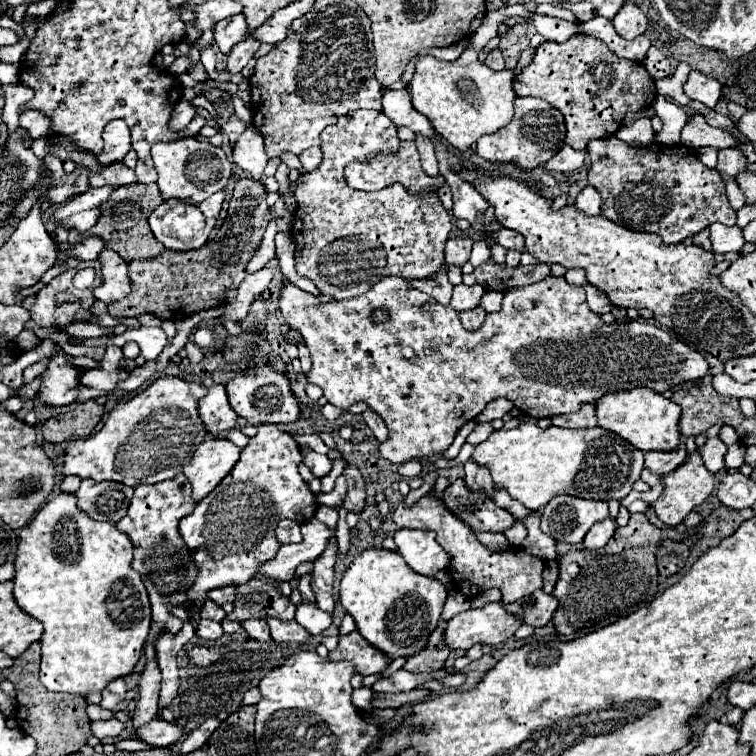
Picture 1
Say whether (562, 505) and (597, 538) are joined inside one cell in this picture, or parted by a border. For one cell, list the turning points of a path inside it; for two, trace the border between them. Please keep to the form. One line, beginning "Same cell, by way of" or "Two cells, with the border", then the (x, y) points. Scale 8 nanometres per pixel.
Two cells, with the border (582, 544), (588, 530), (596, 522), (605, 520), (609, 515)

